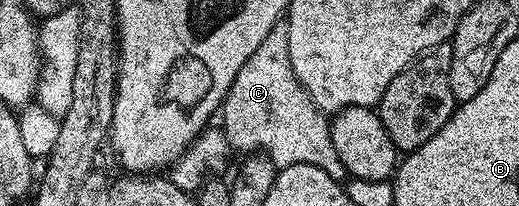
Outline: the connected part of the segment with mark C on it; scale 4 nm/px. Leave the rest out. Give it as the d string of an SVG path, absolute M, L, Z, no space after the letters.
M283 24L275 25L266 35L266 39L262 39L258 51L254 51L254 55L250 55L250 59L246 59L246 63L242 63L242 71L238 71L230 91L224 97L223 113L222 128L229 146L233 150L241 149L241 154L244 155L252 155L259 150L276 166L277 170L298 163L310 163L319 169L325 168L324 149L326 153L334 147L329 118L317 109L316 104L310 99L310 95L298 83L298 79L290 67L288 30Z

